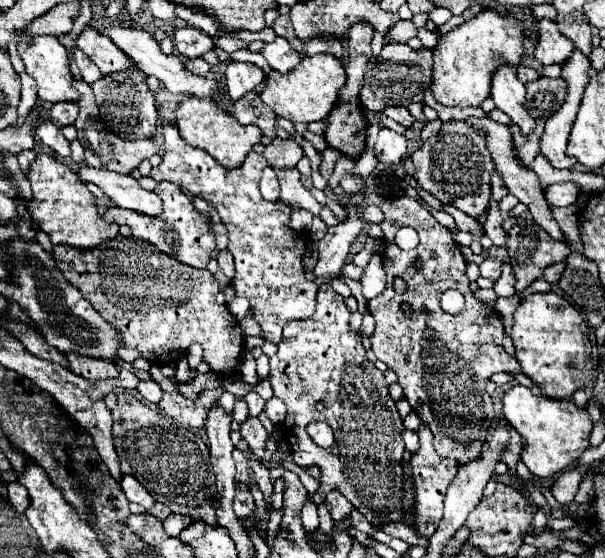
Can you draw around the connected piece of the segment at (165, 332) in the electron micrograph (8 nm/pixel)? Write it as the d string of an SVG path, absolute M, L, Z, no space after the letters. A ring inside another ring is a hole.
M122 235L110 247L86 251L86 255L72 247L54 247L54 259L58 259L66 279L82 291L92 307L120 329L124 341L120 355L124 361L132 363L144 357L162 367L176 363L174 359L182 357L192 343L200 343L204 361L220 379L238 377L240 365L236 363L242 353L242 331L226 305L216 301L220 287L208 269L192 269L170 255L162 255L162 251L142 239L126 239Z

